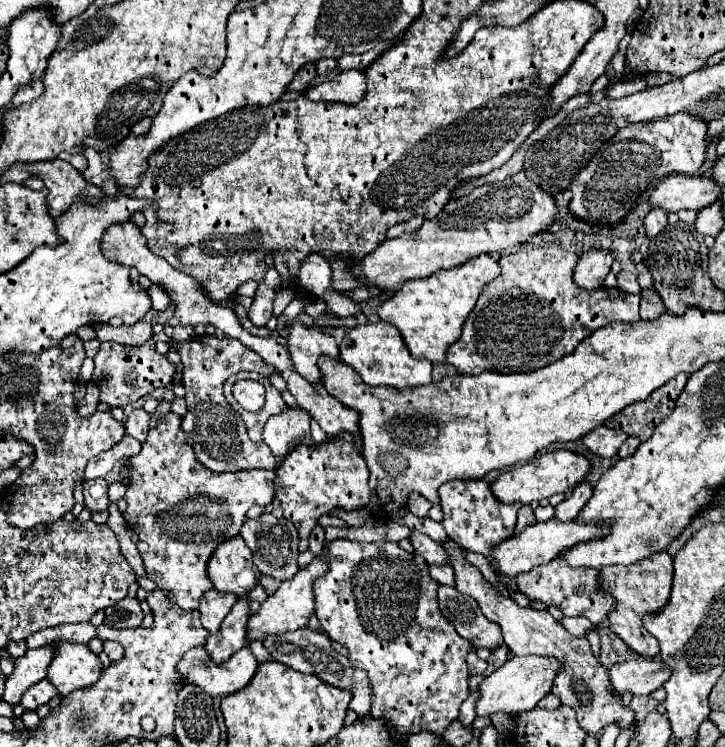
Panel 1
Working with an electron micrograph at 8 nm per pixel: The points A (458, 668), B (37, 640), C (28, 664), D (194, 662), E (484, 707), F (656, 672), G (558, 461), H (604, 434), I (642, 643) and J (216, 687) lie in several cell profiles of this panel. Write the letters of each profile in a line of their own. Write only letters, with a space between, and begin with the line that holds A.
A
B
C
D J
E
F
G
H
I

